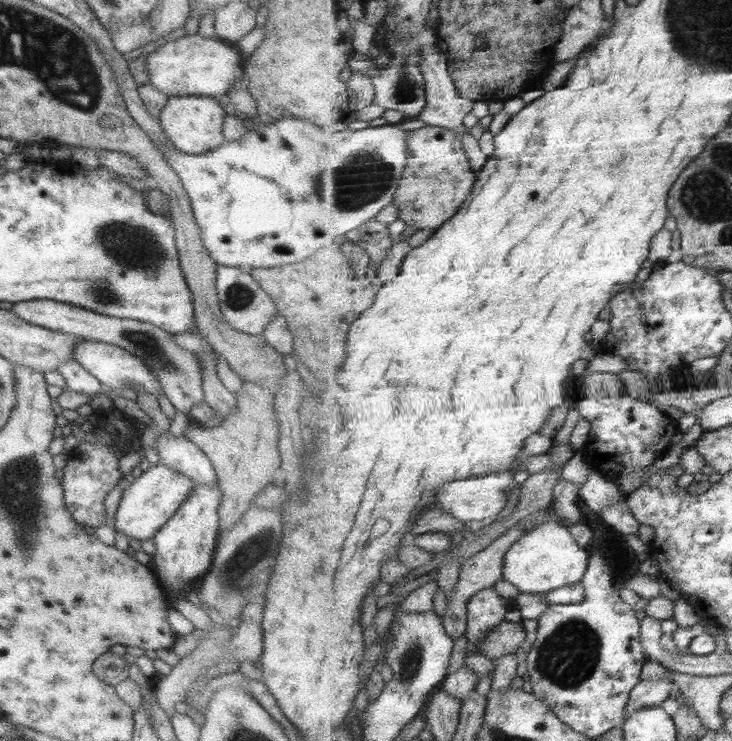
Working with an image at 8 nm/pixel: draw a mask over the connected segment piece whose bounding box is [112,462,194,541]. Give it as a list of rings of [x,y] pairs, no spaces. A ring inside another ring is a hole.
[[[157,462],[156,465],[151,465],[122,490],[112,526],[114,531],[125,534],[127,539],[135,538],[142,541],[145,538],[153,538],[165,521],[187,498],[193,484],[190,478],[167,468],[164,464]]]

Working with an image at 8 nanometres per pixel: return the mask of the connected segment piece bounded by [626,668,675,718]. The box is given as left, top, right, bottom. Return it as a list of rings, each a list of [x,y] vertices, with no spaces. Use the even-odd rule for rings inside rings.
[[[666,669],[669,671],[657,680],[641,679],[637,682],[633,692],[629,694],[626,718],[633,715],[633,713],[637,713],[637,711],[649,709],[649,707],[659,707],[665,700],[672,697],[675,684],[670,676],[675,670]]]

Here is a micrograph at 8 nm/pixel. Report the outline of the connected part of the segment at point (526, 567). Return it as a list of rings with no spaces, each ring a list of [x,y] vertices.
[[[551,520],[524,534],[505,554],[503,579],[512,583],[520,593],[536,595],[583,582],[589,568],[591,553],[576,541],[572,531]]]

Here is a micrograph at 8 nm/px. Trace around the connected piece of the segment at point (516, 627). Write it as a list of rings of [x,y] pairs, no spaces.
[[[506,621],[503,625],[500,625],[497,629],[491,631],[491,633],[487,635],[487,639],[483,640],[483,643],[479,643],[477,647],[481,654],[497,660],[508,654],[518,653],[517,650],[519,650],[519,648],[524,648],[525,641],[529,638],[532,638],[532,636],[525,630],[521,623],[513,624],[513,622]]]

